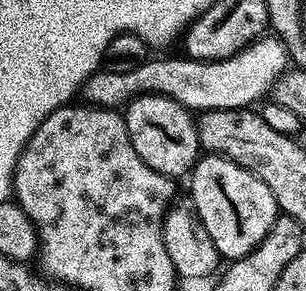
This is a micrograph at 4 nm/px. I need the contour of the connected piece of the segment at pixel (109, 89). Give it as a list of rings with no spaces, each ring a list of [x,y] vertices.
[[[271,34],[264,35],[224,60],[192,60],[180,56],[163,56],[160,60],[149,58],[137,66],[137,70],[95,72],[83,84],[82,99],[87,99],[84,101],[88,105],[112,110],[122,109],[138,96],[167,96],[183,108],[199,112],[218,108],[251,108],[268,95],[276,77],[289,68],[287,47]]]

